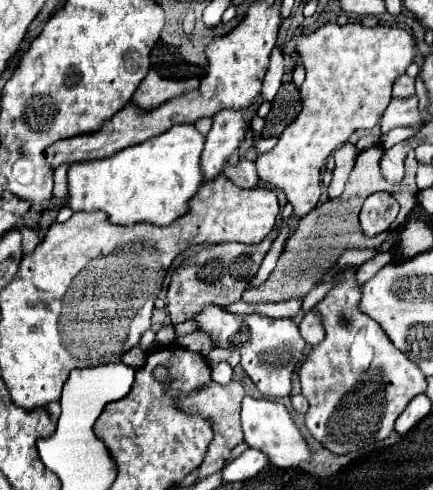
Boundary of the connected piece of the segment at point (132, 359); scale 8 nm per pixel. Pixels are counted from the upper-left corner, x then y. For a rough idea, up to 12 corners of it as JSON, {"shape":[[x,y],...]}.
{"shape":[[133,347],[121,357],[121,363],[139,369],[147,353]]}

